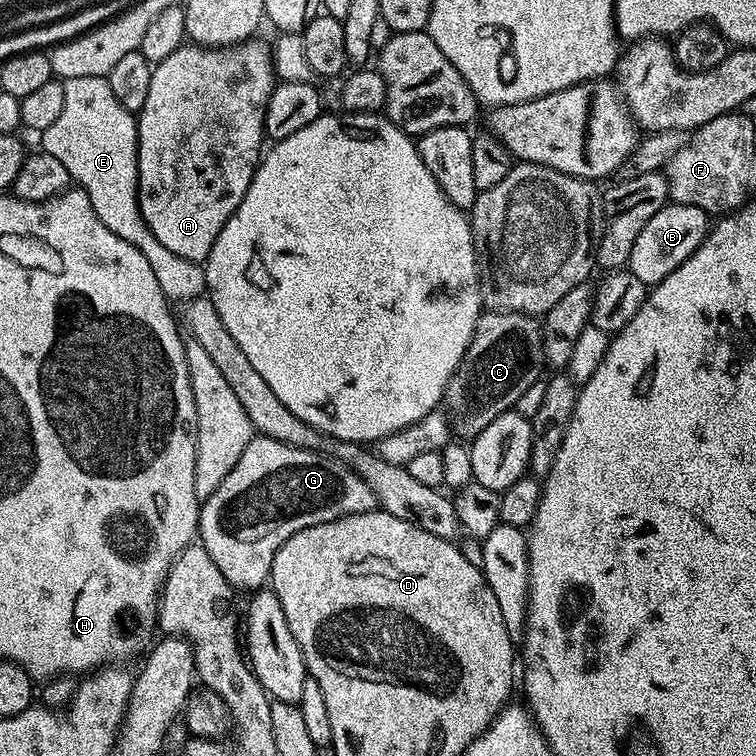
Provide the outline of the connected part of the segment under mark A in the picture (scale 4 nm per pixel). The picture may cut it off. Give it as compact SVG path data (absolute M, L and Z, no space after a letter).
M253 38L244 41L242 44L233 44L231 48L206 48L191 42L185 43L170 58L155 65L150 78L150 94L146 94L146 102L138 113L138 182L140 183L140 217L148 223L148 229L152 236L162 242L168 250L174 250L187 260L203 262L208 259L210 250L218 238L218 234L226 226L230 214L238 210L242 198L246 198L246 190L254 178L257 166L262 159L262 149L266 144L266 133L264 131L264 111L268 105L268 99L273 88L278 83L272 49L266 43L263 44L260 38Z

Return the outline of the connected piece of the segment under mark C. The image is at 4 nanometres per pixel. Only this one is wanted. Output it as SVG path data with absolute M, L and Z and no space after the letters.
M488 310L481 315L464 363L448 380L442 401L457 437L476 436L498 414L513 411L518 398L522 398L522 390L541 375L540 364L542 368L545 359L540 326L541 321L527 312Z

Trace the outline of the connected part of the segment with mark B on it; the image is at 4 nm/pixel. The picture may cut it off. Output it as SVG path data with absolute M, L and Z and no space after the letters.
M668 202L642 227L642 232L638 234L634 248L630 251L627 271L632 272L638 282L659 286L666 274L678 270L678 266L682 266L682 262L686 262L686 258L690 258L690 254L698 250L698 246L708 237L709 231L709 213L703 212L698 206Z

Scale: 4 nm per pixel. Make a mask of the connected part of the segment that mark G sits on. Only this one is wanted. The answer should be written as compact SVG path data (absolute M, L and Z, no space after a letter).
M253 435L252 441L242 450L242 458L234 462L234 470L222 478L222 482L201 503L198 511L198 540L214 558L218 570L233 589L256 590L272 575L274 554L298 530L318 526L322 522L337 520L350 514L377 511L378 503L374 490L335 456L310 448L295 448L278 442L269 436Z

